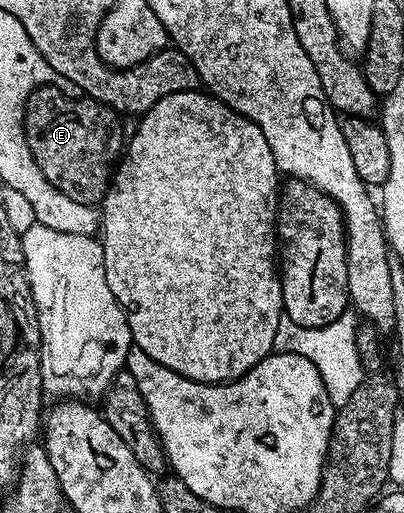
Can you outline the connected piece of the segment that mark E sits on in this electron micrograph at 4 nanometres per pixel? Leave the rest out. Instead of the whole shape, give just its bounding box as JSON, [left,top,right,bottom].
[24,83,126,206]

